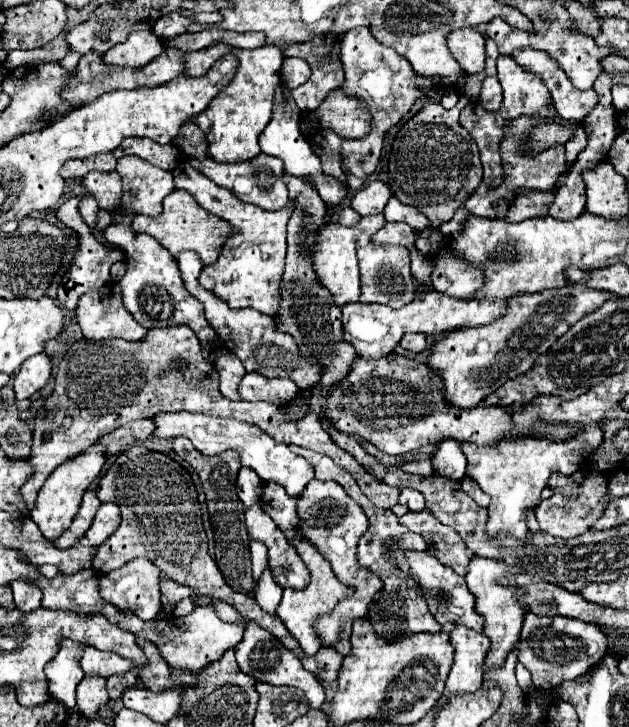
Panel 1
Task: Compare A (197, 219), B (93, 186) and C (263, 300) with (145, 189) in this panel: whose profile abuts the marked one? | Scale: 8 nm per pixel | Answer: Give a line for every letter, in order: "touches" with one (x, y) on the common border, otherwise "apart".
A: touches (161, 206)
B: touches (122, 190)
C: touches (173, 180)

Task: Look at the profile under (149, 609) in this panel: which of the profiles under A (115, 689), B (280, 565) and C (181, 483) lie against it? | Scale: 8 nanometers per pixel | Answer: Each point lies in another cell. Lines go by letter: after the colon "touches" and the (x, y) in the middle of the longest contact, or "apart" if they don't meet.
A: apart
B: apart
C: touches (132, 559)

